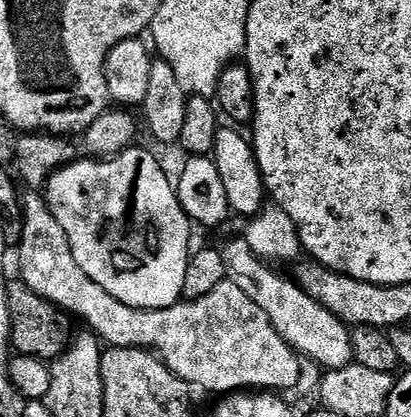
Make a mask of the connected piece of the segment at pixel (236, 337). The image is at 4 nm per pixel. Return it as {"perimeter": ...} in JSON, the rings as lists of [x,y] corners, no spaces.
{"perimeter":[[[43,199],[28,200],[24,204],[24,229],[20,232],[20,272],[19,279],[26,287],[41,299],[48,301],[61,313],[69,312],[85,324],[89,333],[95,334],[109,349],[147,348],[155,352],[160,363],[164,364],[185,385],[205,388],[208,392],[236,394],[241,390],[274,390],[270,388],[290,387],[297,381],[300,373],[296,366],[294,353],[284,339],[273,330],[272,325],[263,316],[256,314],[244,317],[244,308],[248,304],[246,294],[224,279],[210,294],[199,296],[197,300],[184,300],[171,304],[169,308],[131,308],[118,302],[102,286],[98,286],[73,260],[73,254],[61,227],[54,222]]]}

